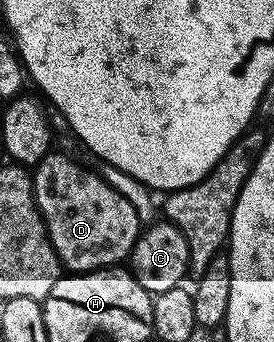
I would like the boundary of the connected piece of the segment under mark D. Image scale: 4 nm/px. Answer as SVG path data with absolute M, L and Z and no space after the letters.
M57 150L50 151L48 156L42 158L32 169L31 175L33 197L41 211L51 246L61 260L62 269L73 274L96 272L128 261L129 253L143 231L143 225L136 216L135 206L123 194L119 194L119 190L112 188L94 169L92 172L91 169L76 164L71 157L64 156Z

